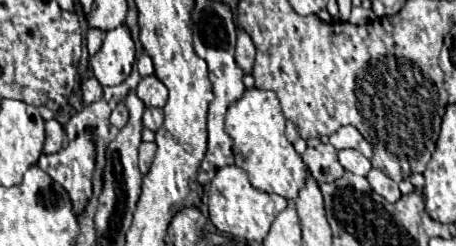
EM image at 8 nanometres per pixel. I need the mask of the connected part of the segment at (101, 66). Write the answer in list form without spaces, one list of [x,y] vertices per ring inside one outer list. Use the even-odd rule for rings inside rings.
[[[127,24],[109,30],[99,52],[91,56],[91,68],[101,86],[121,84],[133,68],[135,62],[135,42]]]

